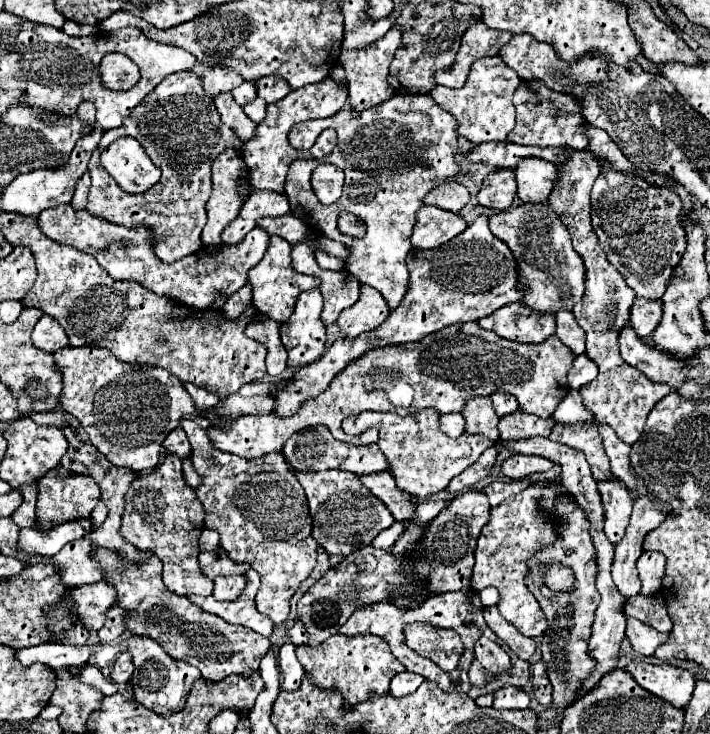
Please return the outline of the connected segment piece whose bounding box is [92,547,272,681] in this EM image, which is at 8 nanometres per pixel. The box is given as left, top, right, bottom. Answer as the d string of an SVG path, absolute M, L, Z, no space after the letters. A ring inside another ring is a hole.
M94 547L92 557L100 565L104 581L112 583L116 589L116 605L124 611L126 631L158 639L162 649L172 659L198 667L202 677L212 681L220 681L232 673L242 677L252 677L258 673L260 659L272 647L270 639L242 625L226 623L218 615L202 611L198 605L190 603L188 597L170 593L170 589L166 589L162 583L162 563L156 555L150 555L138 565L122 557L118 551Z

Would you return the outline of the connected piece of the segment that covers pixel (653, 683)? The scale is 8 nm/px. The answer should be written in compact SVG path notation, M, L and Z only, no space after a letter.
M630 661L628 673L638 681L638 685L646 687L650 693L670 701L674 707L686 707L692 691L694 691L694 673L688 669L670 665L670 663L646 663L646 661Z

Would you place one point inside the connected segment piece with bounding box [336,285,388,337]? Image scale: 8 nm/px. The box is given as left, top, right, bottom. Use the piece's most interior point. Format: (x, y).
(370, 310)

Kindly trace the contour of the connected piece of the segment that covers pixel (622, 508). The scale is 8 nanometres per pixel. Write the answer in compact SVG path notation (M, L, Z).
M602 479L598 481L598 491L602 495L604 505L604 531L610 537L610 541L616 545L626 531L628 519L632 515L634 499L630 497L630 489L620 479Z

